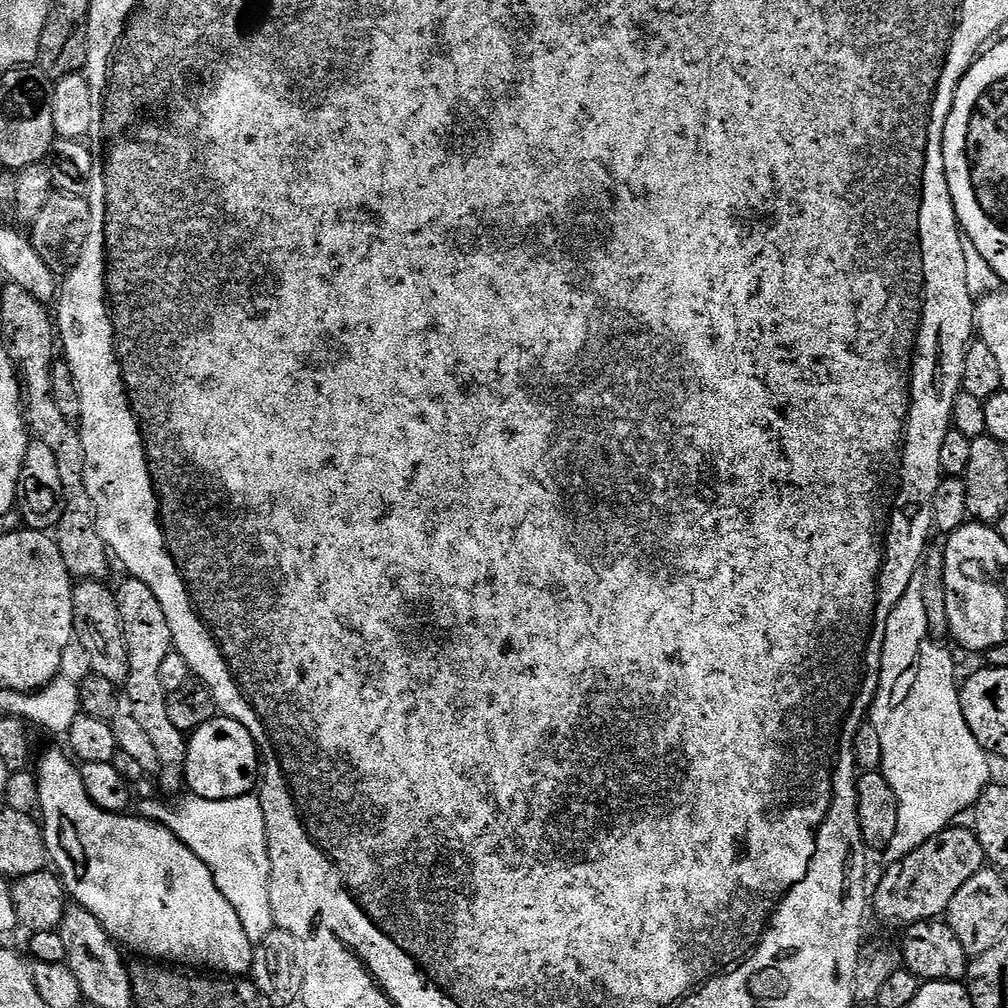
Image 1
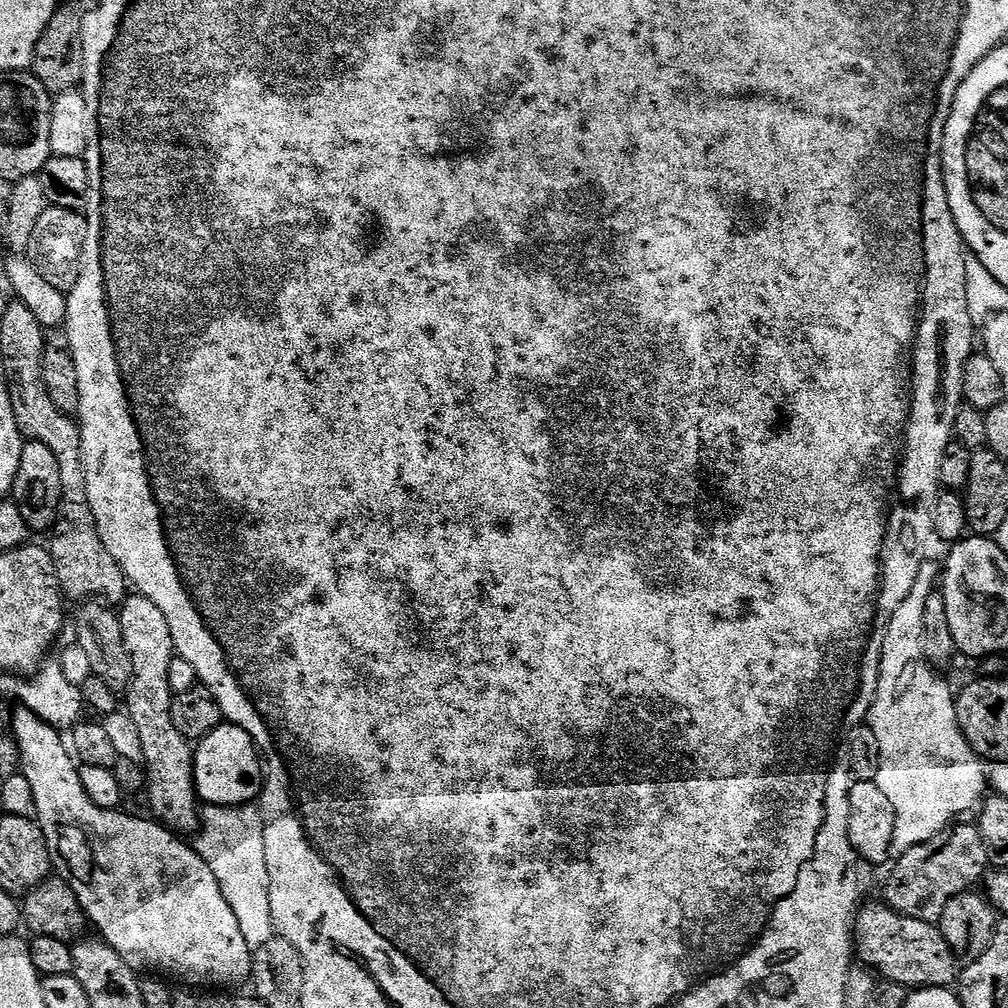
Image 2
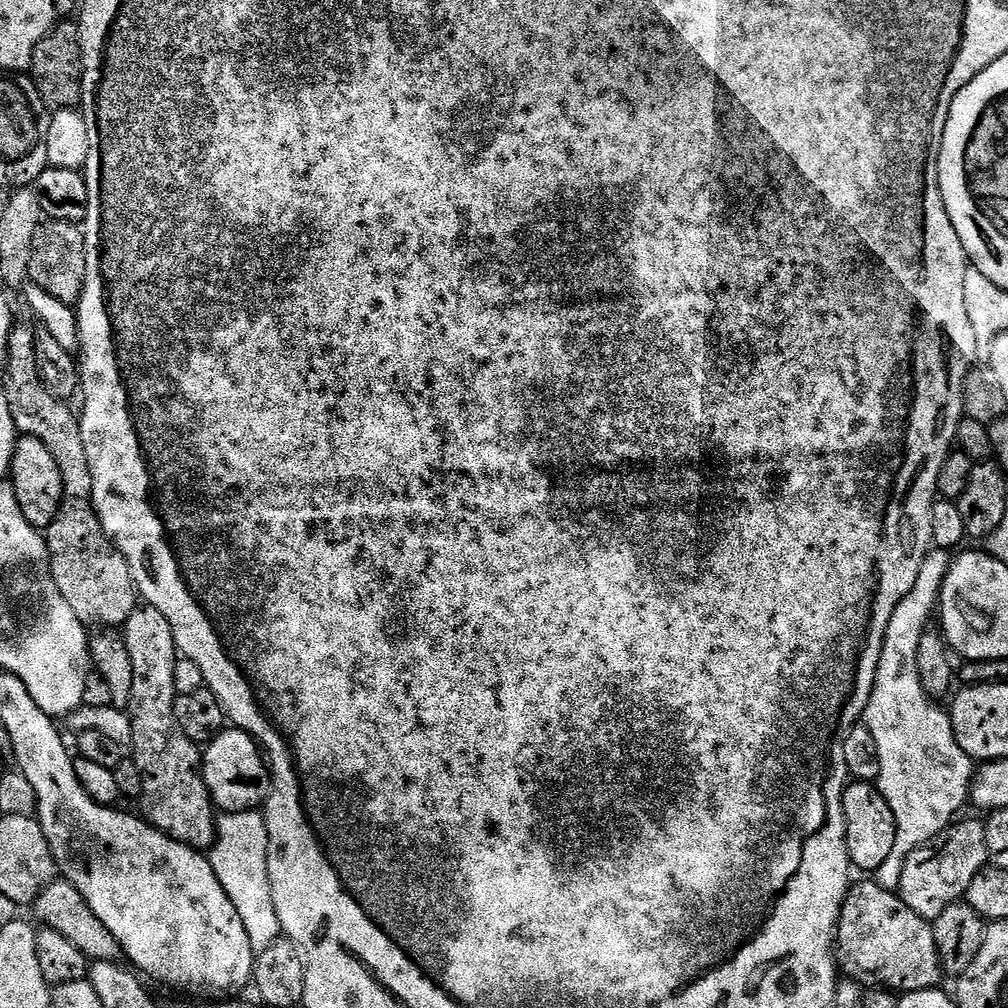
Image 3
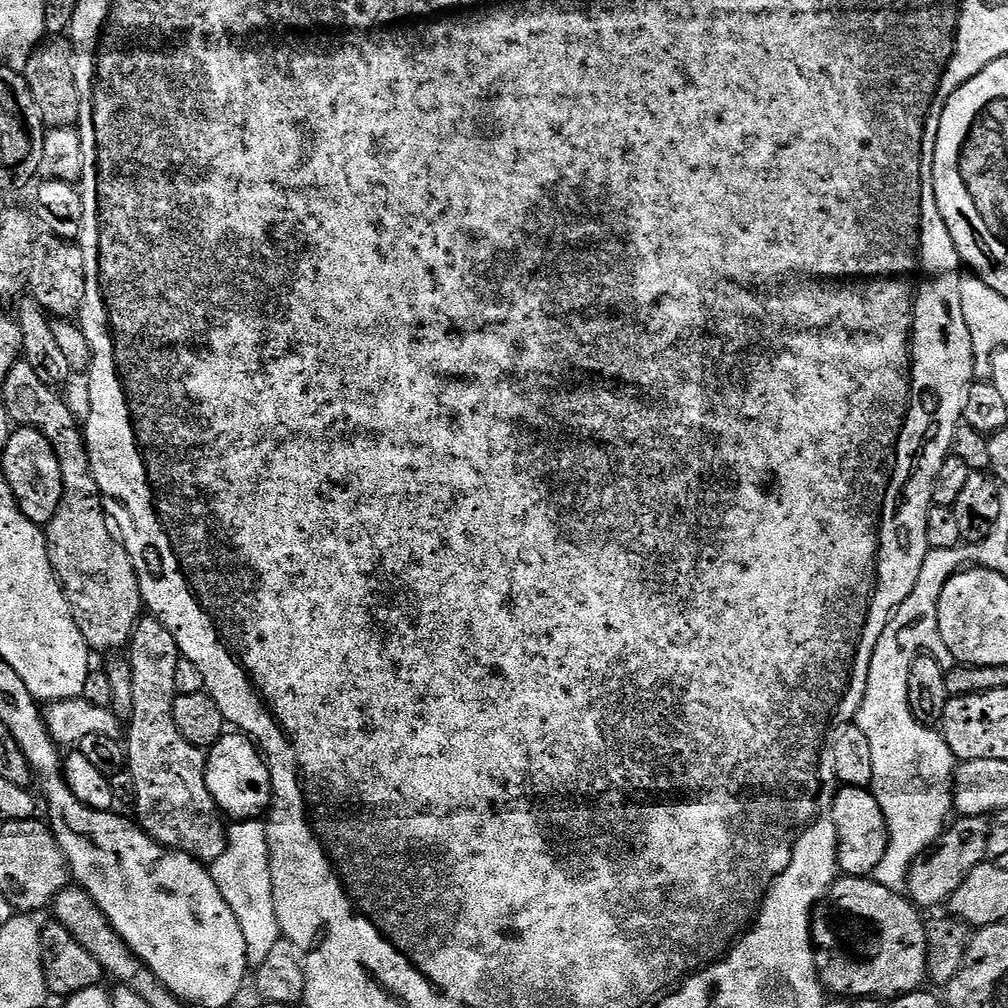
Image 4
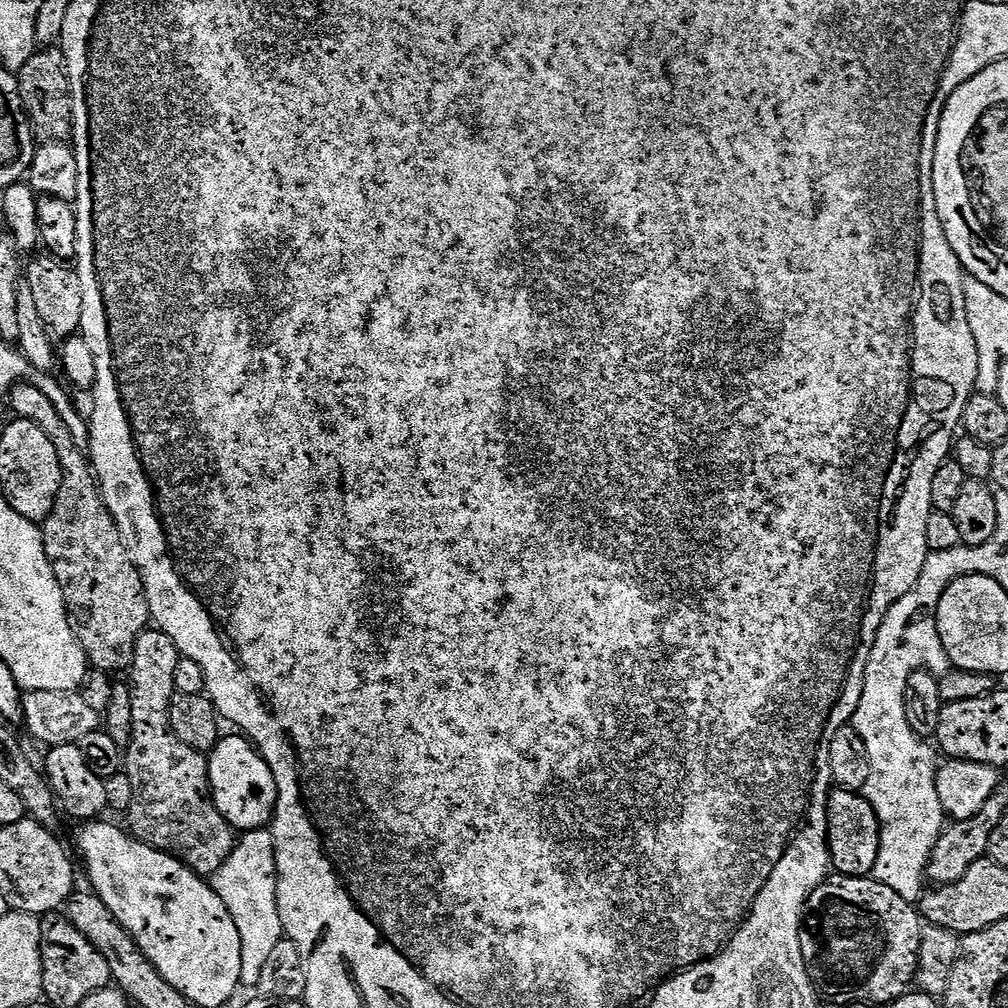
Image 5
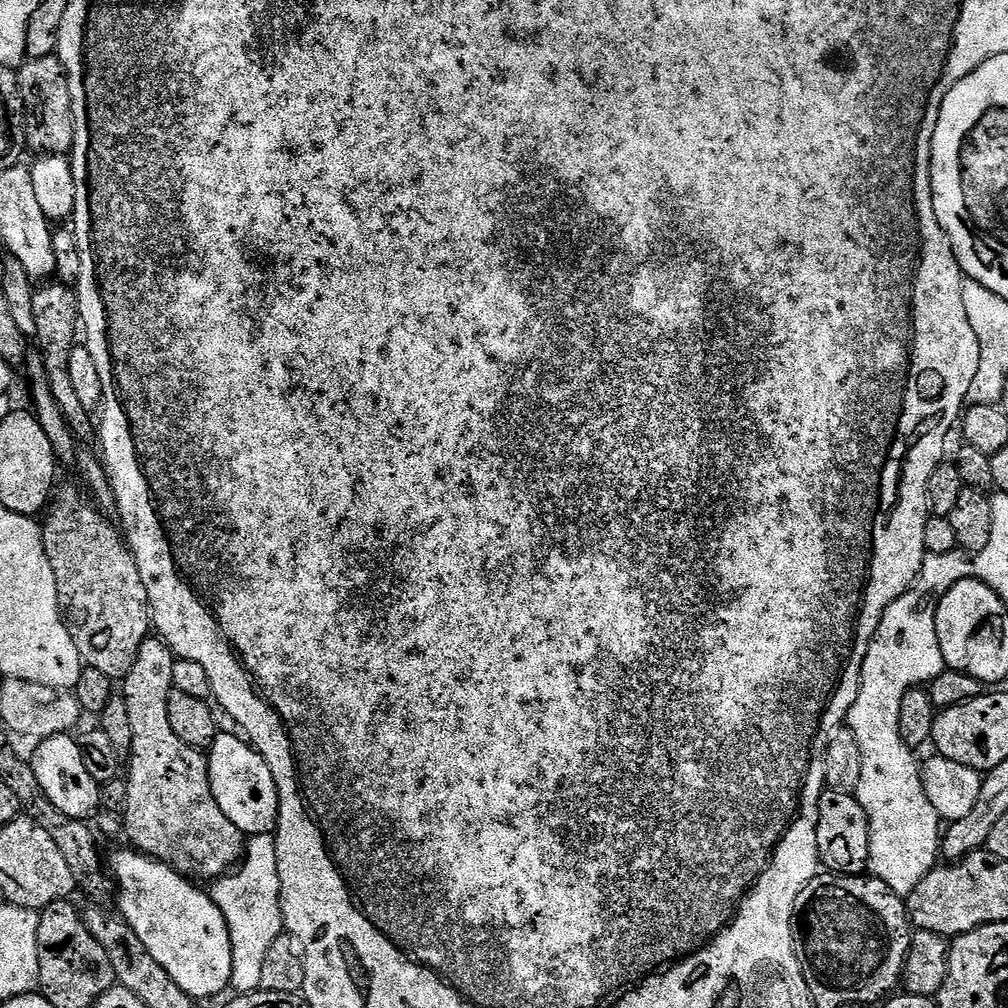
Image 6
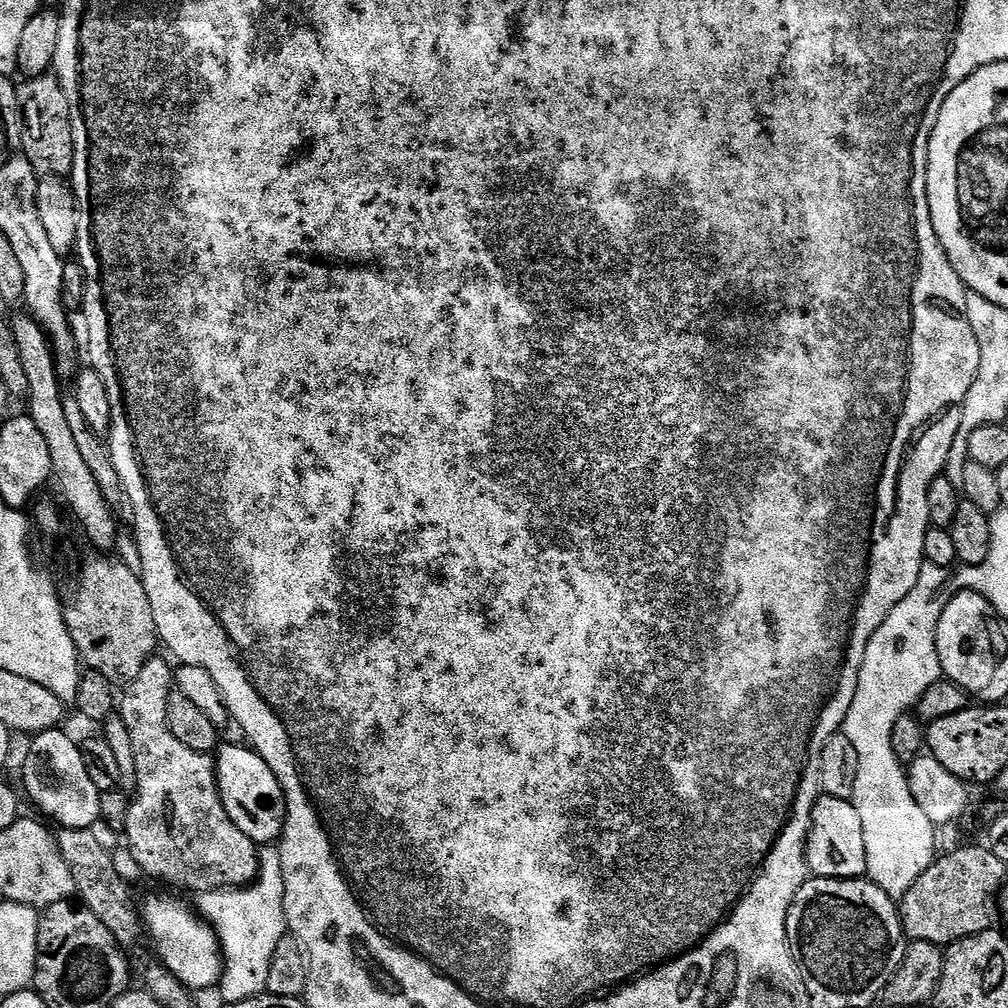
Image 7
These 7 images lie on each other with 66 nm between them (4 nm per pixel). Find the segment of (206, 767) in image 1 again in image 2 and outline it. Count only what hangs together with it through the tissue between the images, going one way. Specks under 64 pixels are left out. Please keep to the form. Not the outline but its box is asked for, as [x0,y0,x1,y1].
[195,722,266,808]

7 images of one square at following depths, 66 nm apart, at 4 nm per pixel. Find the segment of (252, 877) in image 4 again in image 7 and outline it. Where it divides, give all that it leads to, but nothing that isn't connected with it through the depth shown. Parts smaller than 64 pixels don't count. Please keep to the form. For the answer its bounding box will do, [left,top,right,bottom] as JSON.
[198,847,288,1005]

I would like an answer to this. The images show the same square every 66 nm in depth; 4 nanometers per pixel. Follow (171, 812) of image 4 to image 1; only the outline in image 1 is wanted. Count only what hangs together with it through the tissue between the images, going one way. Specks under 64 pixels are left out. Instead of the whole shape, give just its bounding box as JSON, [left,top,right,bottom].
[115,578,188,792]

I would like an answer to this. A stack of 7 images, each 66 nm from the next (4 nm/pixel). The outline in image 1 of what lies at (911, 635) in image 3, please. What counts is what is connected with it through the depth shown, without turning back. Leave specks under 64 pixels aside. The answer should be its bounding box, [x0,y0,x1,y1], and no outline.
[870,574,993,862]

